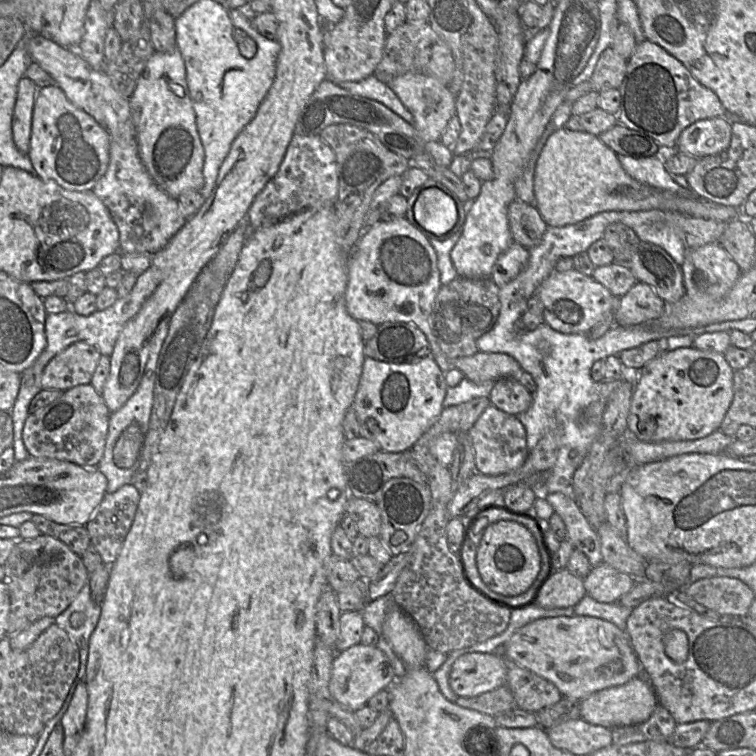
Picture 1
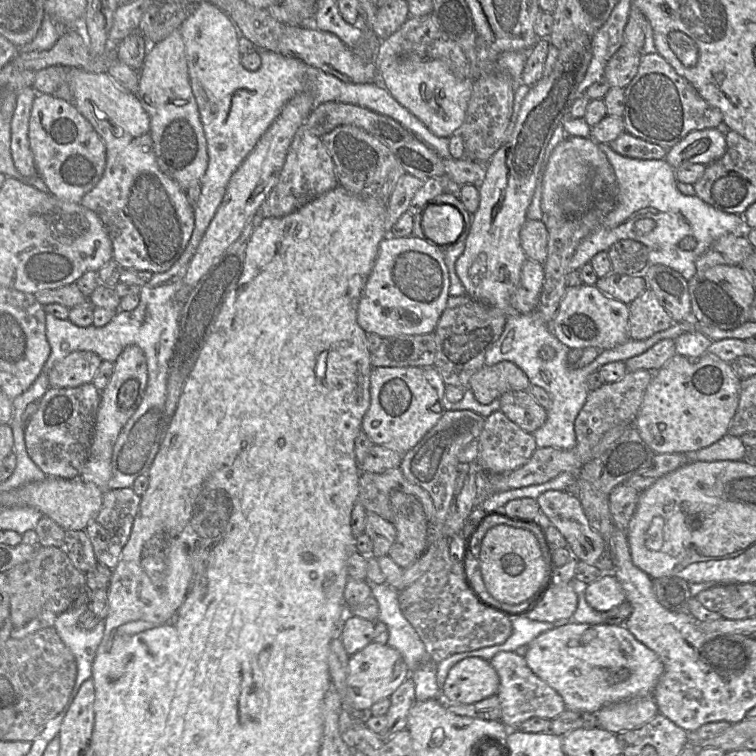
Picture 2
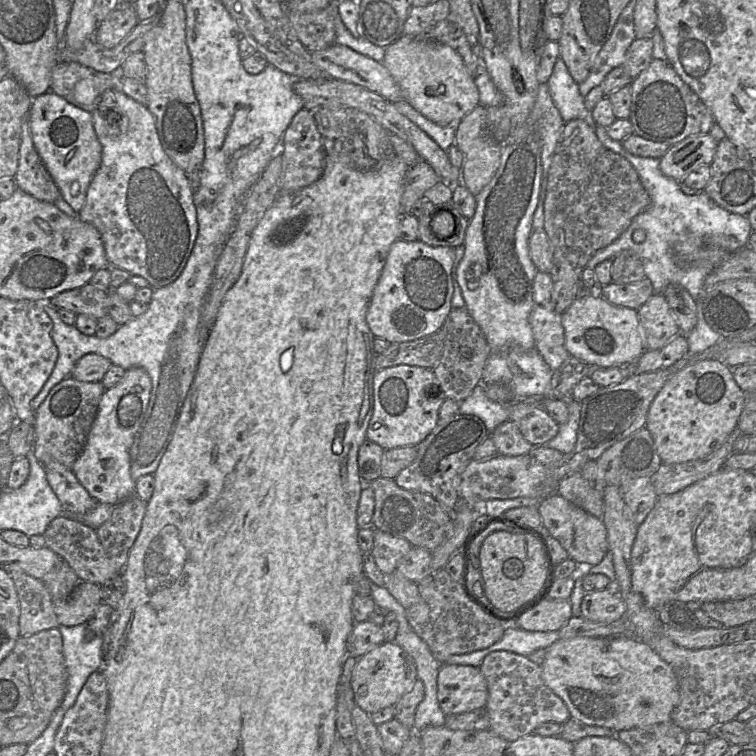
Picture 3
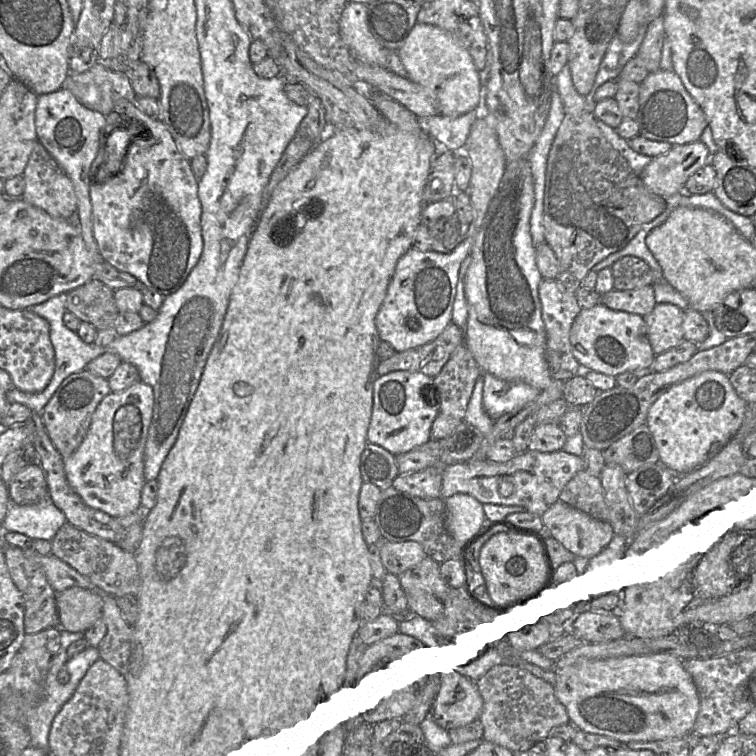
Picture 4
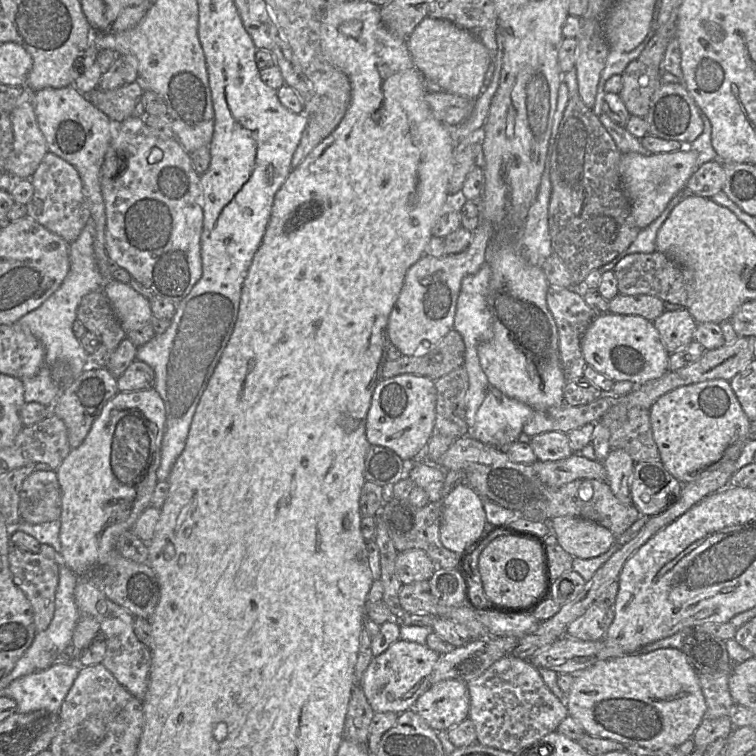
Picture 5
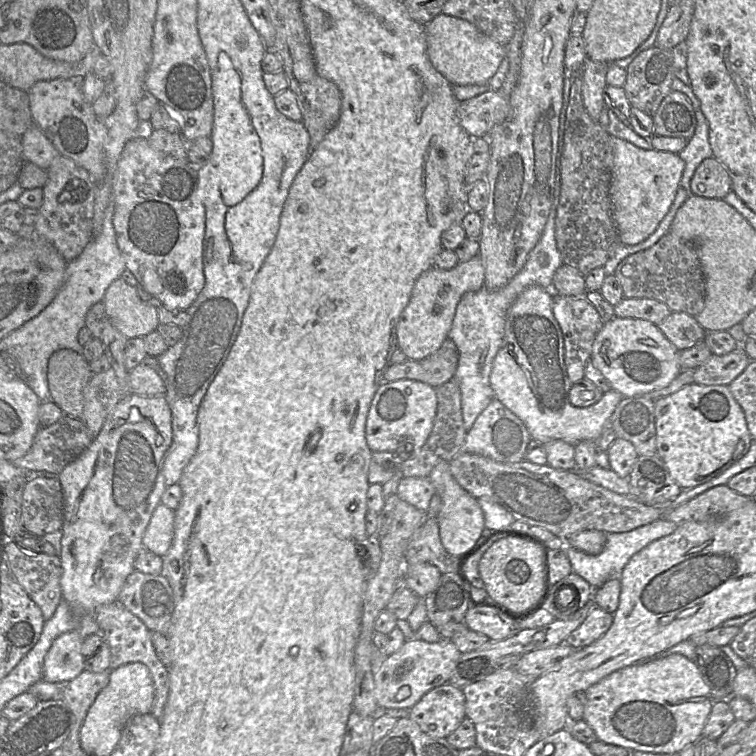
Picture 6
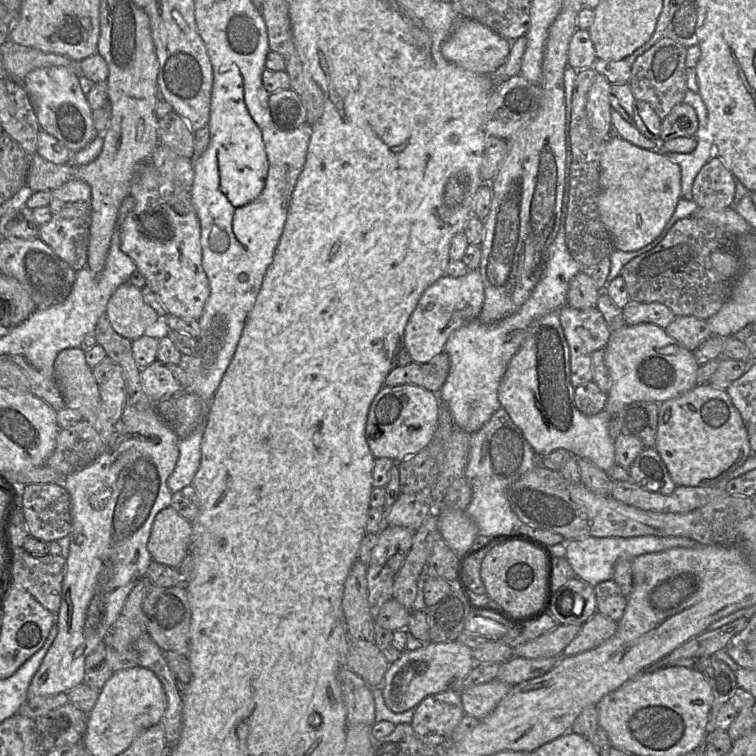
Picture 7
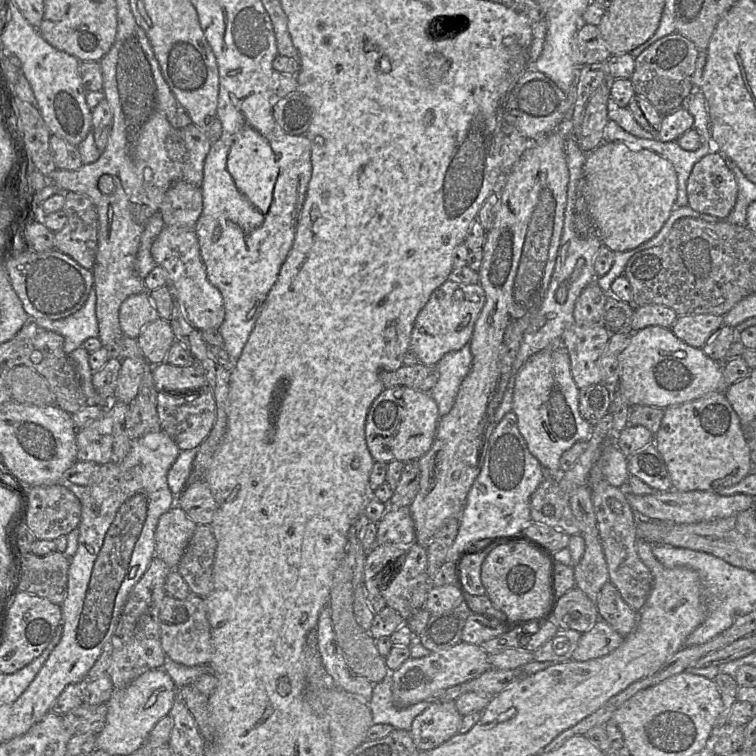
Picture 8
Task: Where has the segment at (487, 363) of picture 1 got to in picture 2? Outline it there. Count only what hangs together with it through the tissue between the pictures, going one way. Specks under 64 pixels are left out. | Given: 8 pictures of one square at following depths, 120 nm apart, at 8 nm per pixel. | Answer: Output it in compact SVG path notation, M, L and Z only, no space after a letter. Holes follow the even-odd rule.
M503 360L495 365L484 365L469 380L475 398L490 404L508 391L528 390L530 381L515 363Z

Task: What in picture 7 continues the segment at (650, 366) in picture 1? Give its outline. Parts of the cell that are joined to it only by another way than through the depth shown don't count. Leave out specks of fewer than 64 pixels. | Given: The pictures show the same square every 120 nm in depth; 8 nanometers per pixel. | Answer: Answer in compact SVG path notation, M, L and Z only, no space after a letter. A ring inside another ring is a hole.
M708 383L658 404L654 448L676 486L712 487L739 468L752 454L739 411L726 390Z

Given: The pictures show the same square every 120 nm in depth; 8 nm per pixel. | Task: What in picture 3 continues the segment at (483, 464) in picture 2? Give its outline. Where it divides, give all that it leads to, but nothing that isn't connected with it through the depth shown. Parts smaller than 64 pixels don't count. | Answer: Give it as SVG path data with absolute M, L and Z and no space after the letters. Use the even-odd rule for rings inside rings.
M510 419L498 425L490 436L499 455L523 455L535 447L524 438L518 425Z

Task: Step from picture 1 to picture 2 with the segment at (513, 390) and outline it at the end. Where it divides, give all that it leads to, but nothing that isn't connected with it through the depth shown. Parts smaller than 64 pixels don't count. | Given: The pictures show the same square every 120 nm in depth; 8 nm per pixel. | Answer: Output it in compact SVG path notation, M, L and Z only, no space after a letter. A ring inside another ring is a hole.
M528 390L508 391L499 397L500 411L528 433L540 428L547 419L543 408Z

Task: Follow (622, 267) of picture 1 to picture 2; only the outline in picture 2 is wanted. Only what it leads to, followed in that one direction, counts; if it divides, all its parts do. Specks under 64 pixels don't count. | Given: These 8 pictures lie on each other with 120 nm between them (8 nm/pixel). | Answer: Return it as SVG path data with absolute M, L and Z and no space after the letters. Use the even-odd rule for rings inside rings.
M610 272L597 279L595 286L606 295L629 305L647 289L642 275L626 275Z

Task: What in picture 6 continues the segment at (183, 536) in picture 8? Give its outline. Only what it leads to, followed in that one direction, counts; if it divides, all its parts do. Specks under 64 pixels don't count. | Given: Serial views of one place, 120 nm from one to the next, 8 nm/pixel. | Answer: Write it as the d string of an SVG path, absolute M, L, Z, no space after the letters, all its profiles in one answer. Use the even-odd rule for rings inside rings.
M161 503L157 505L142 537L144 548L160 557L166 554L173 540L174 517L172 509Z

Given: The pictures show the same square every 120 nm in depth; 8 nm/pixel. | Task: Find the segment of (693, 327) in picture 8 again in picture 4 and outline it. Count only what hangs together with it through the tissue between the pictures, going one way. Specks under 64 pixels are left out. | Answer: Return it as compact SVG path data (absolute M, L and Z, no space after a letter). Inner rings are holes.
M656 303L654 309L643 316L647 336L653 353L661 354L684 340L684 311L674 304Z

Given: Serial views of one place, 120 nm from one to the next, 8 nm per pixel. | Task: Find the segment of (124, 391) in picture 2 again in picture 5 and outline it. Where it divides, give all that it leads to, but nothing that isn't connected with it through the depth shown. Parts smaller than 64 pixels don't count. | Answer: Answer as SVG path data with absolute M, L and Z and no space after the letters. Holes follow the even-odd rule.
M154 388L118 392L102 408L83 443L72 449L56 470L62 503L60 561L78 577L84 577L105 561L106 556L116 550L118 537L131 531L141 514L151 506L151 498L158 482L157 470L160 466L165 422L165 406Z

